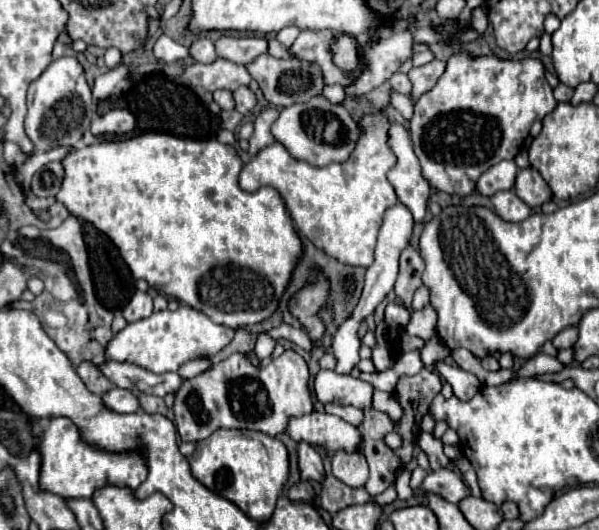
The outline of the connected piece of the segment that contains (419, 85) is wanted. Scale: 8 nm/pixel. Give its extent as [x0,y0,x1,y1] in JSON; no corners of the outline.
[409,60,445,102]

